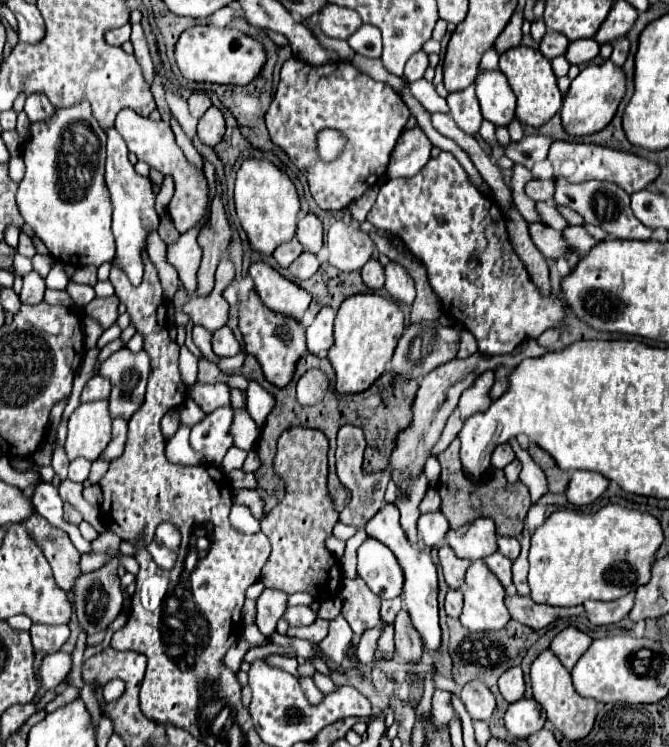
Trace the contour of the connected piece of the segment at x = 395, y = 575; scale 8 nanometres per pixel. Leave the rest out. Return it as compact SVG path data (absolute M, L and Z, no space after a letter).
M367 537L357 551L357 559L357 573L375 595L381 599L401 595L403 571L389 547L373 537Z

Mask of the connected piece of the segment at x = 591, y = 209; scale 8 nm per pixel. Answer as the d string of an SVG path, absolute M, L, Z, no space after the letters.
M555 179L555 195L553 201L577 211L585 223L601 227L611 239L649 239L651 229L645 227L631 211L629 193L625 193L617 183L611 181L585 181L579 185L571 185L565 179Z

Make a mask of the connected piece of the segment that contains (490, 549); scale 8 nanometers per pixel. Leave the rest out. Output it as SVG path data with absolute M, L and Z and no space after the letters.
M475 519L459 529L449 529L445 543L455 551L457 557L477 561L497 551L497 533L491 519Z

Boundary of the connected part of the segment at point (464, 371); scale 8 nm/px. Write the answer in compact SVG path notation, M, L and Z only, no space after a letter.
M527 339L519 345L517 351L509 353L509 355L497 355L497 357L491 357L487 355L487 365L483 365L483 355L481 353L475 353L467 359L453 359L437 369L433 369L429 375L423 377L423 381L419 383L419 391L415 395L415 403L411 405L411 413L413 413L413 421L411 421L411 427L407 427L407 431L399 431L399 443L395 443L395 451L391 451L391 463L389 463L389 469L391 469L391 479L393 483L399 487L399 483L403 483L403 479L415 479L415 475L419 475L419 471L423 469L433 445L439 441L441 437L441 431L445 427L445 421L447 417L451 415L451 411L455 411L457 407L457 401L459 401L459 395L475 381L477 375L481 375L483 371L487 369L495 369L497 365L507 365L507 367L517 367L521 363L521 359L527 359L527 357L539 357L547 351L547 347L539 345L537 339Z

